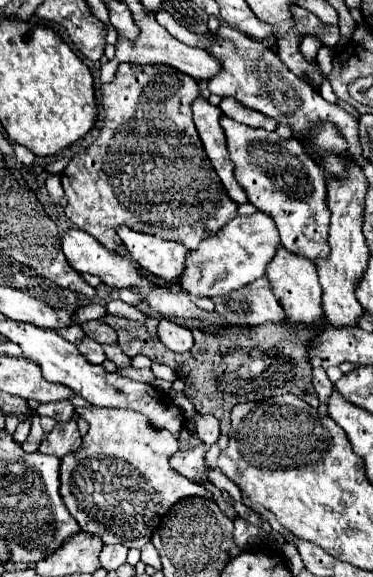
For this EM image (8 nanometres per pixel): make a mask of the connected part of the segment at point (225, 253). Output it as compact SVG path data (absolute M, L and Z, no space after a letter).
M257 211L253 215L239 215L231 219L231 223L227 223L213 237L205 239L199 245L199 249L189 253L187 269L179 283L183 289L199 297L225 295L233 289L239 289L263 277L265 267L275 257L275 251L279 249L279 245L281 245L279 231L267 213Z

